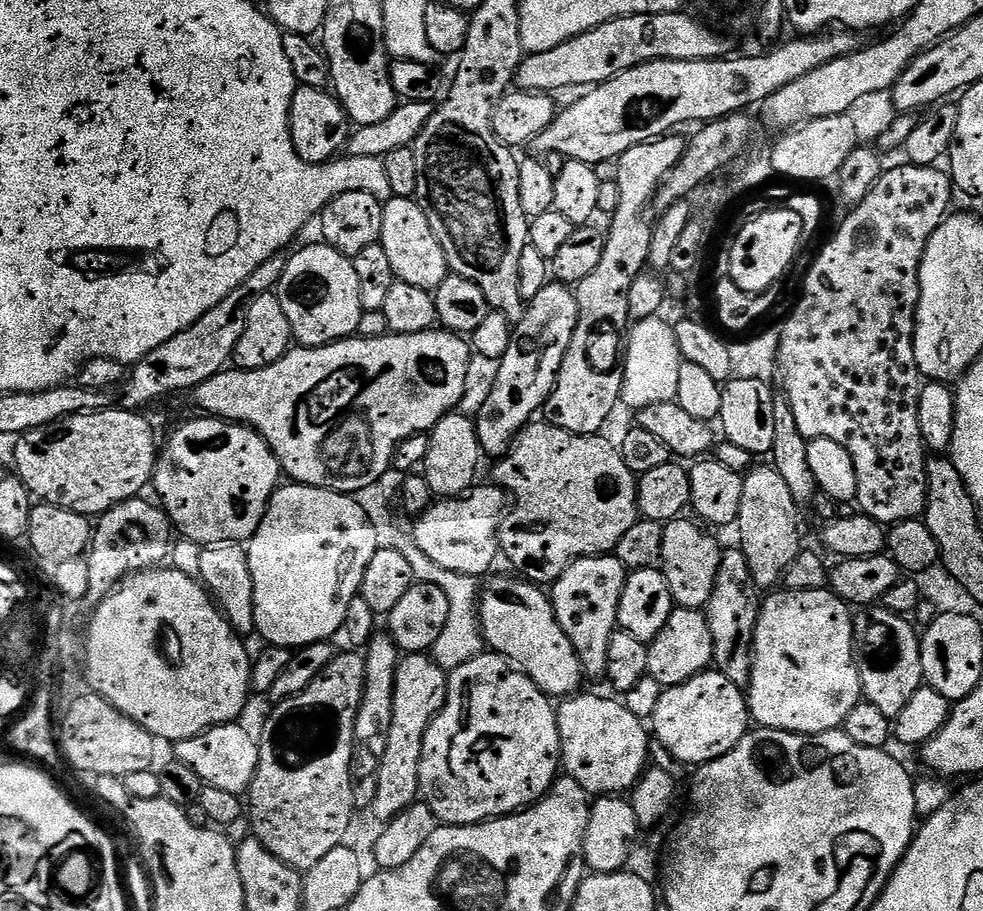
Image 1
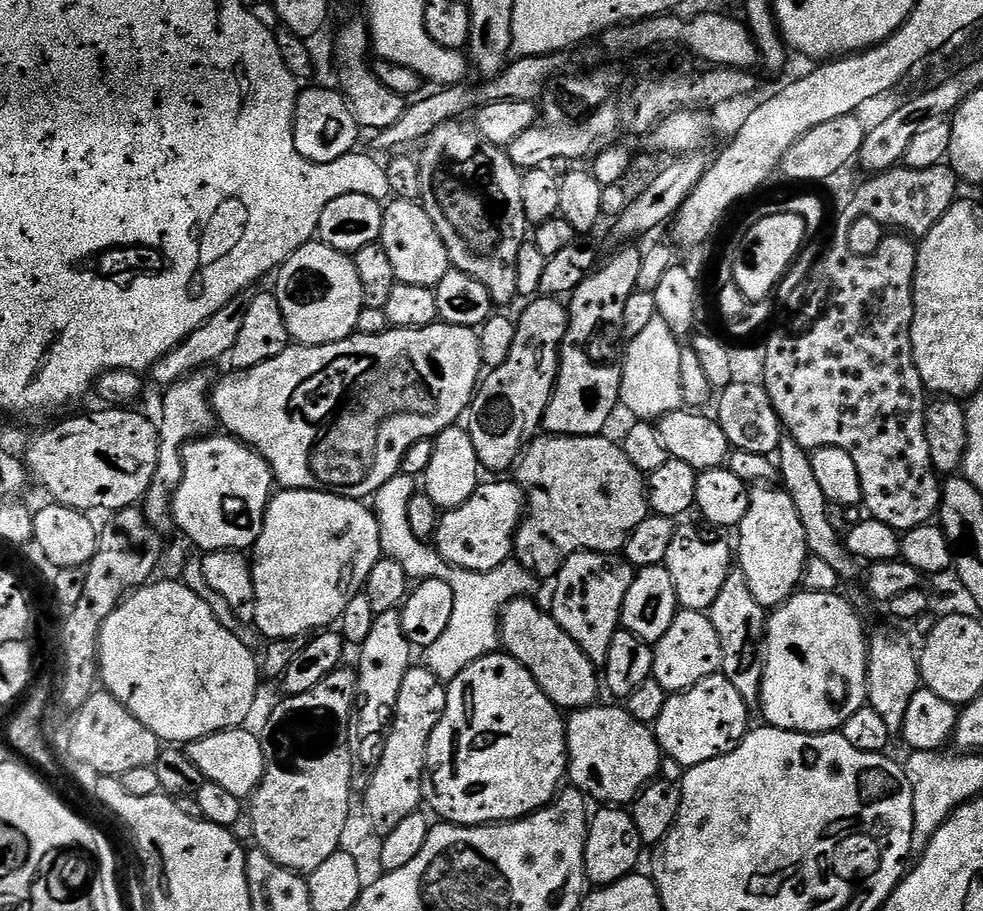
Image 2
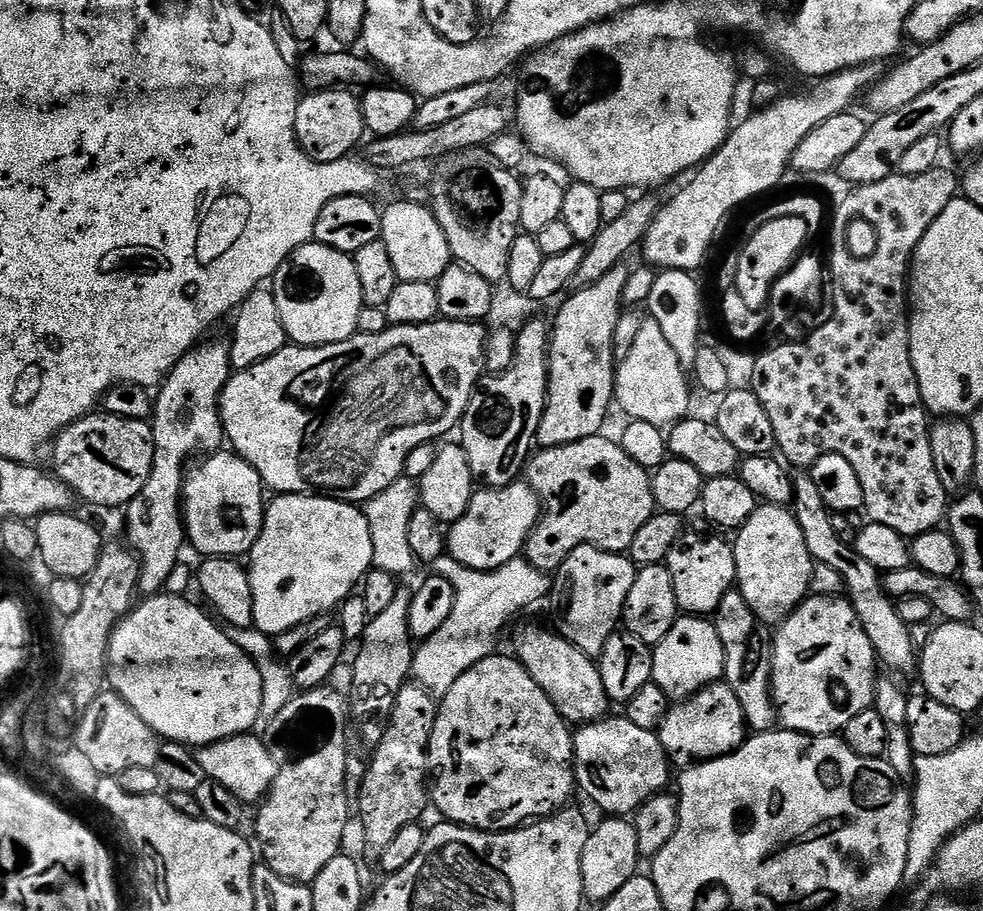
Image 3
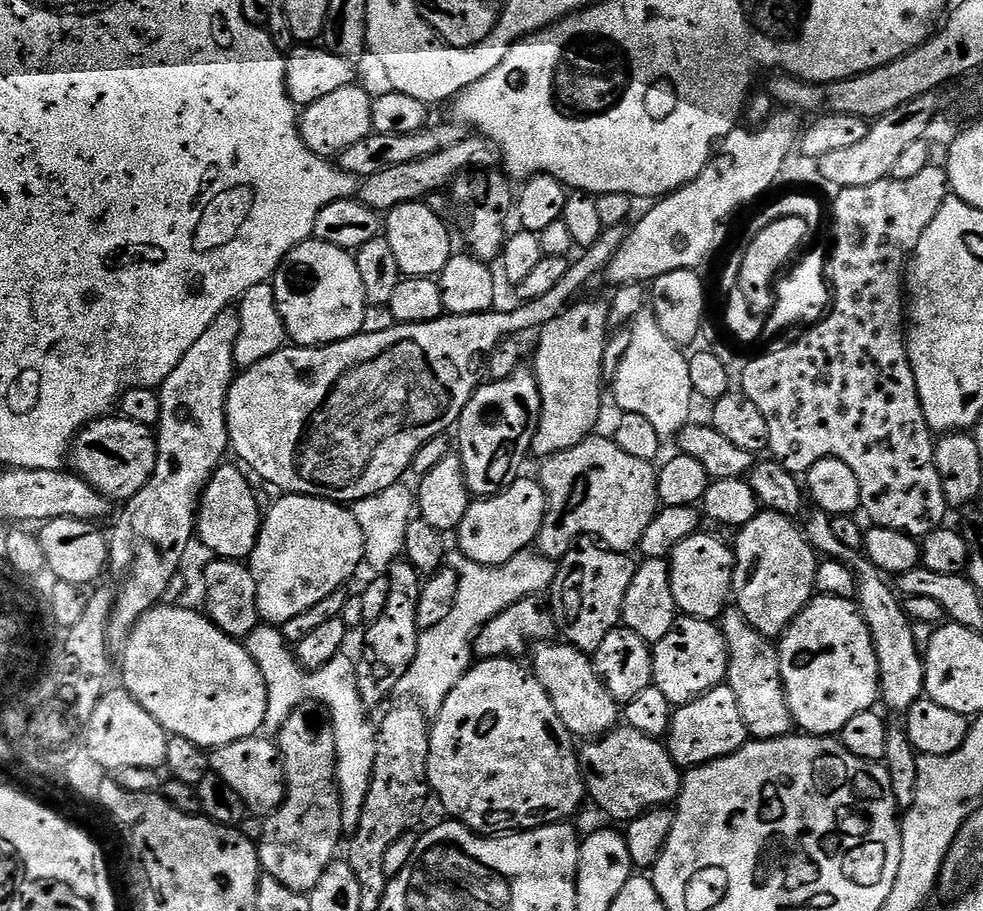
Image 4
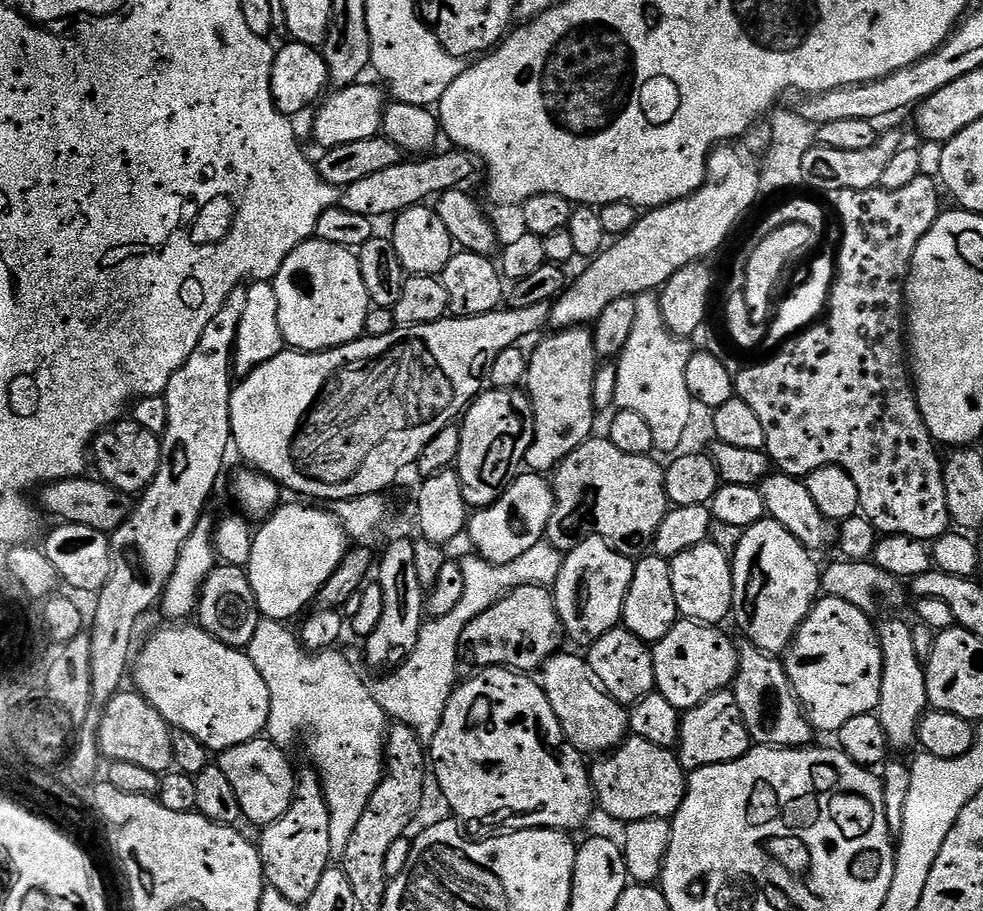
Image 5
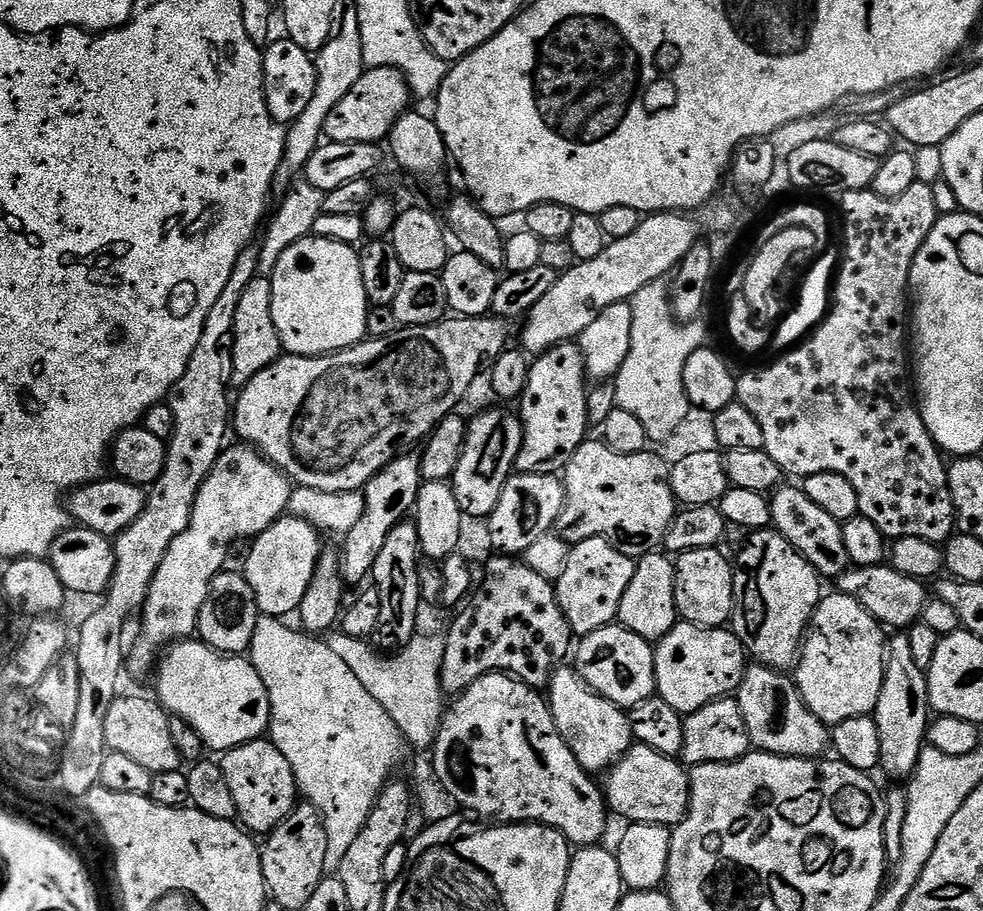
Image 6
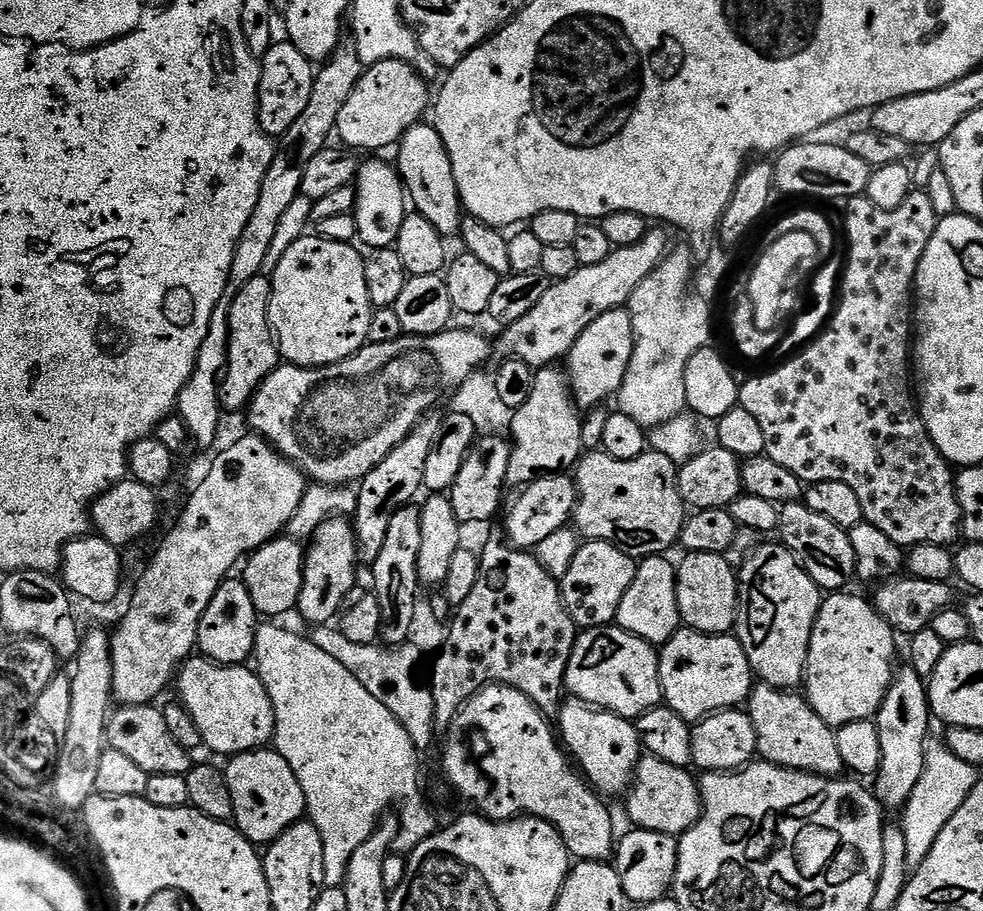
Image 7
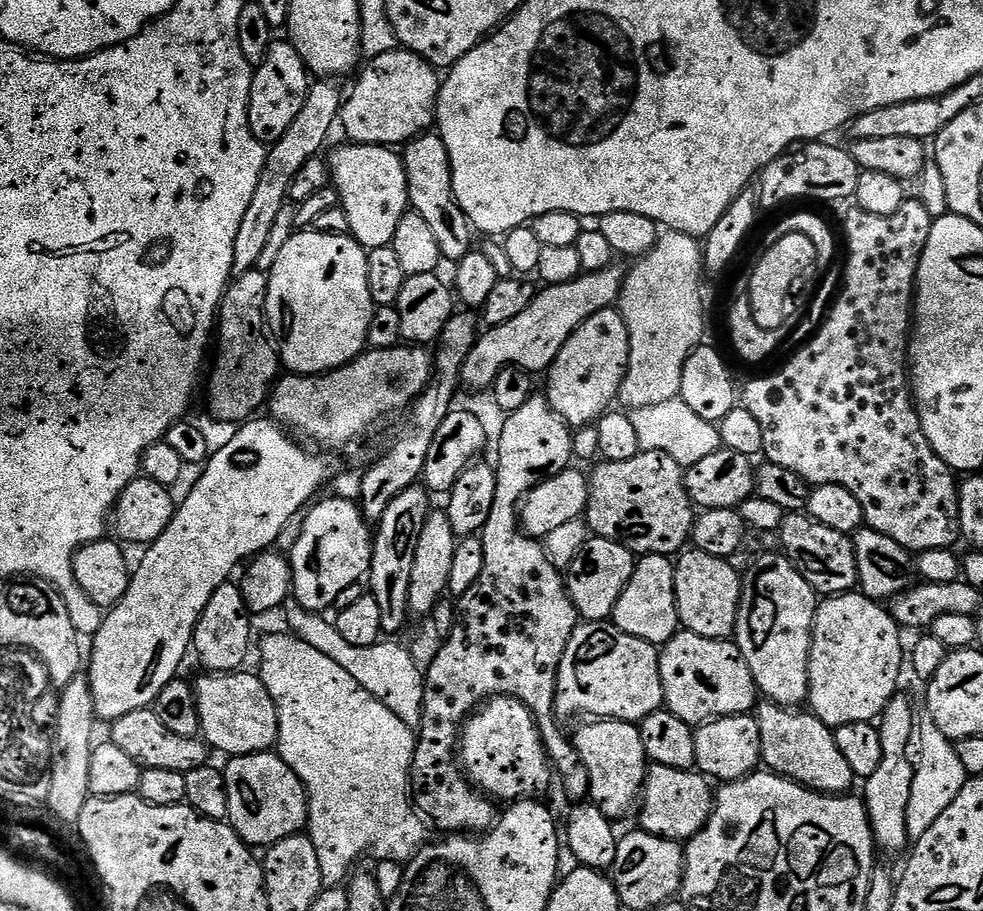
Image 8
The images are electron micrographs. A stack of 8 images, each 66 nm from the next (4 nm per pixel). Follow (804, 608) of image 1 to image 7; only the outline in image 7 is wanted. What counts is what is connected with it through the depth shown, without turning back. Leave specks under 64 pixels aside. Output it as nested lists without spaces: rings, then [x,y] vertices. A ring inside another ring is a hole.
[[[832,594],[821,603],[820,613],[812,627],[812,637],[810,638],[810,650],[808,651],[808,666],[804,669],[804,684],[806,691],[806,699],[812,708],[818,714],[818,718],[822,718],[826,723],[832,725],[833,729],[838,729],[846,722],[858,722],[859,720],[871,720],[875,717],[876,712],[880,708],[880,703],[886,698],[888,687],[892,684],[894,675],[894,667],[892,663],[896,660],[896,640],[898,640],[897,633],[892,631],[883,618],[878,614],[875,603],[871,599],[863,600],[860,596],[844,596],[848,594]]]

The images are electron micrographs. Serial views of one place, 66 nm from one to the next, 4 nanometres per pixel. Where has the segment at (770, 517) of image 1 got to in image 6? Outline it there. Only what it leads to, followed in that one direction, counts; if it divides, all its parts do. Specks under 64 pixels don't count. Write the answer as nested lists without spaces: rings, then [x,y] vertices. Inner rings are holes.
[[[756,530],[749,536],[752,537],[745,542],[740,557],[734,560],[736,601],[730,628],[755,663],[788,670],[797,663],[808,625],[822,599],[822,577],[775,530]]]

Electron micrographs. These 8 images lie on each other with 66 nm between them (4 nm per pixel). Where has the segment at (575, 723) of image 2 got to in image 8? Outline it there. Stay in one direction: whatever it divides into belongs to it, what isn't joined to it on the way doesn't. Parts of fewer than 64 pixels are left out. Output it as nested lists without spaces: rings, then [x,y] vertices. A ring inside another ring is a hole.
[[[649,763],[644,779],[642,803],[638,808],[639,827],[667,840],[687,842],[706,826],[706,822],[712,817],[713,803],[714,788],[709,777],[696,770],[673,770],[670,766]]]

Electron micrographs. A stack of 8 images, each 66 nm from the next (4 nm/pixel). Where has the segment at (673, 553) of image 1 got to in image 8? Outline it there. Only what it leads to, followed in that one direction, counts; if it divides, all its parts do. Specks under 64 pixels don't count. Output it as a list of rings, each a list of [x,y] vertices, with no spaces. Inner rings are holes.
[[[684,550],[675,561],[674,590],[681,625],[702,638],[729,639],[736,631],[742,591],[741,573],[736,573],[731,559],[723,560],[714,554]]]

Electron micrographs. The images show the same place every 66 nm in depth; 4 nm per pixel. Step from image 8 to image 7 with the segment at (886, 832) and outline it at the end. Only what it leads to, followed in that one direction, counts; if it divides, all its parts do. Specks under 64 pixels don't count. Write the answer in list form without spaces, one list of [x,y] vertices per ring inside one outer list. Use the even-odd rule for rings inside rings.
[[[909,666],[903,668],[893,675],[886,698],[880,703],[874,717],[878,726],[878,739],[882,741],[882,762],[880,771],[874,777],[874,795],[888,810],[903,809],[910,794],[914,794],[914,786],[918,786],[918,778],[922,778],[924,750],[929,739],[930,709],[925,677],[919,676]]]

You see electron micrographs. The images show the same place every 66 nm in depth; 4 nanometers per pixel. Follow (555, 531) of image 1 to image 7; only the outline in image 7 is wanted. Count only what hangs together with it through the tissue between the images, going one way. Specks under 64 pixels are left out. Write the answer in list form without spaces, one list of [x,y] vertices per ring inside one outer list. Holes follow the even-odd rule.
[[[603,450],[581,455],[574,469],[575,531],[585,541],[605,540],[633,558],[659,556],[667,553],[667,548],[675,549],[686,519],[686,505],[676,485],[677,471],[676,462],[653,450],[629,460],[610,458]]]

